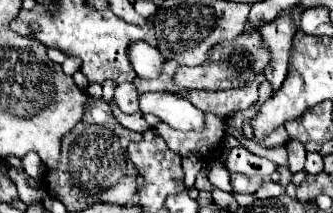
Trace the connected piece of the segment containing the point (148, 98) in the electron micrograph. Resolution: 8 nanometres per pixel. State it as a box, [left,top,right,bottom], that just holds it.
[139,92,205,130]

